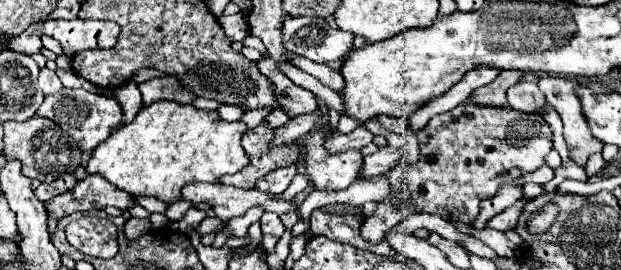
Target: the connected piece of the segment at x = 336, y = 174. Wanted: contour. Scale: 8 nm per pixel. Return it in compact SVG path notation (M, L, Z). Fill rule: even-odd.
M328 128L318 130L304 142L306 174L318 190L338 192L364 178L364 158L360 152L344 152L340 156L330 156L324 150L326 132Z

